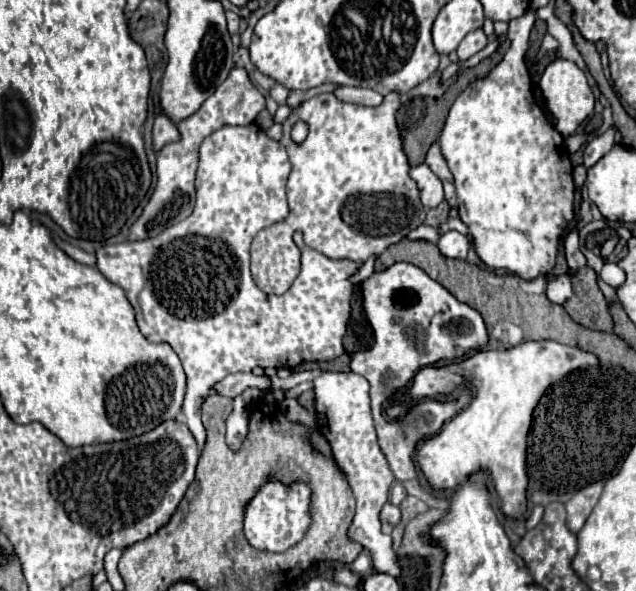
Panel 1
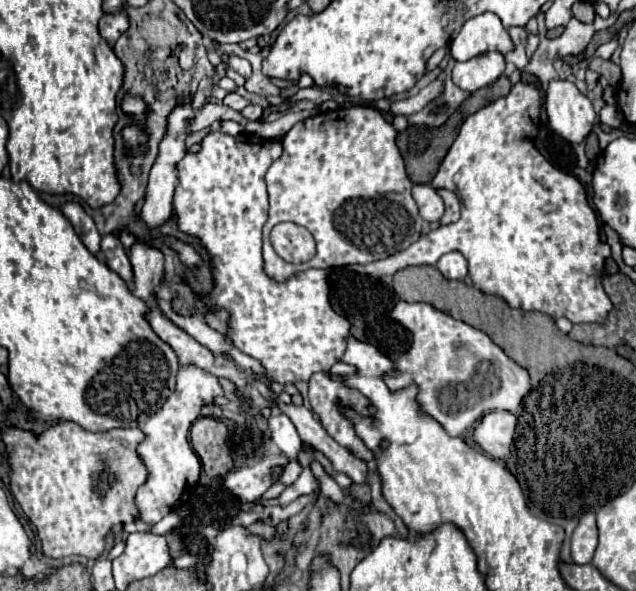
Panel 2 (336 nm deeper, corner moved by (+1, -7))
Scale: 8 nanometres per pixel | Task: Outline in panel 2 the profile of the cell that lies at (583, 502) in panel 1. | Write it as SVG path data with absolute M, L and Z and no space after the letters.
M587 512L581 516L577 528L571 536L571 558L575 564L587 564L593 558L593 552L597 548L597 526L595 526L595 514Z

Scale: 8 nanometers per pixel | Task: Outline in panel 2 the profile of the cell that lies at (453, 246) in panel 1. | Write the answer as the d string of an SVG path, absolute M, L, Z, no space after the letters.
M449 252L441 256L437 268L449 280L463 280L467 276L467 260L459 252Z

